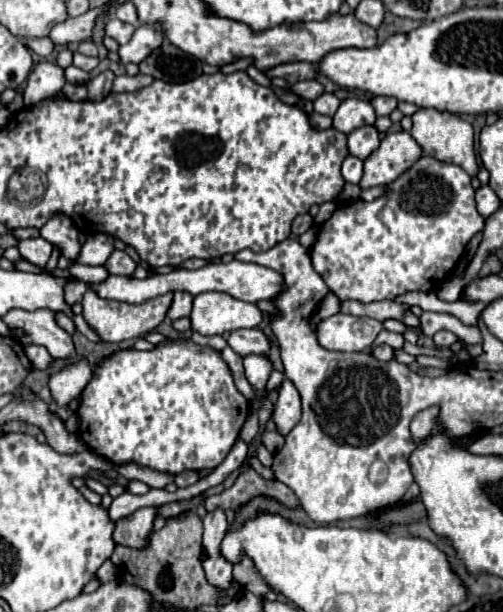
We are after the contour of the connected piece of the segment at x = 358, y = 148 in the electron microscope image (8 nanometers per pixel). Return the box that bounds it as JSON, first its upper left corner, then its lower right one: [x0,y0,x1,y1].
[349,126,379,160]

